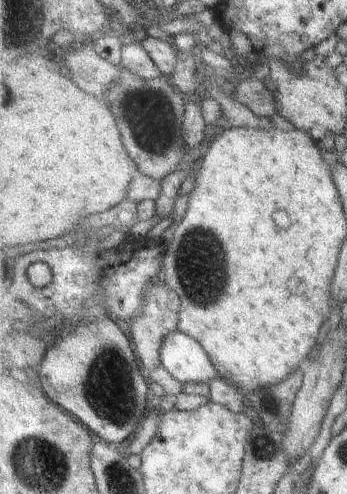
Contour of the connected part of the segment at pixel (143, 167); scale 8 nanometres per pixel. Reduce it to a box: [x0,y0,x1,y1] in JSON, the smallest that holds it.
[106,64,190,180]

